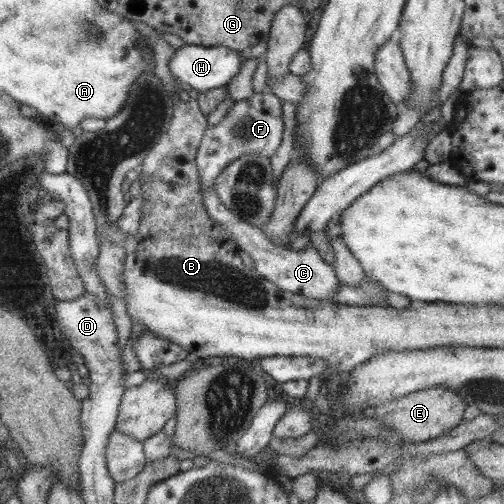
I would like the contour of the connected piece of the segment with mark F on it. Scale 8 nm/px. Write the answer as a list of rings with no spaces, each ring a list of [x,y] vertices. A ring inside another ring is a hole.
[[[262,92],[233,102],[223,119],[215,125],[206,125],[195,157],[198,184],[213,187],[217,174],[241,154],[273,155],[283,136],[281,99],[270,92]]]

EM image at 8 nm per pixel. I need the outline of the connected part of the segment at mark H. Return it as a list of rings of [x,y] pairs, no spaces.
[[[185,44],[177,48],[171,55],[167,64],[171,79],[184,82],[192,90],[197,92],[207,91],[213,88],[225,87],[231,79],[239,72],[241,52],[224,46],[201,46]]]

